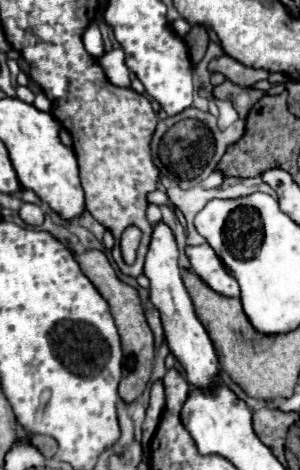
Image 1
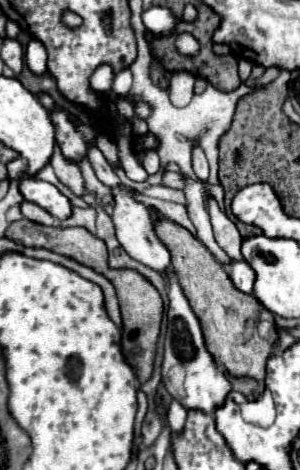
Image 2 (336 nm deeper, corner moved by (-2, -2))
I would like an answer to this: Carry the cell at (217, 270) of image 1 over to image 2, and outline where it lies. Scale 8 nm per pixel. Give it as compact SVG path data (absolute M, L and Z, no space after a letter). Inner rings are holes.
M232 262L232 268L228 268L232 282L236 284L238 290L250 294L254 288L254 270L246 262Z

